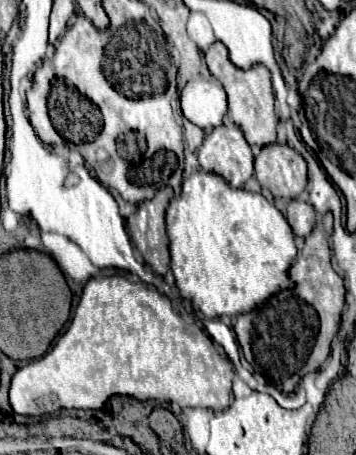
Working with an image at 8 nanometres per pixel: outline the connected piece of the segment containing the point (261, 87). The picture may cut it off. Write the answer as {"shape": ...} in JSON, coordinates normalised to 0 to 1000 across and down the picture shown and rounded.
{"shape":[[[604,90],[576,112],[576,138],[598,169],[621,178],[643,213],[643,262],[683,288],[699,319],[761,319],[778,305],[778,253],[767,240],[767,191],[761,191],[761,160],[744,143],[716,143],[699,156],[683,156],[649,138],[638,125],[638,103],[621,90]]]}

